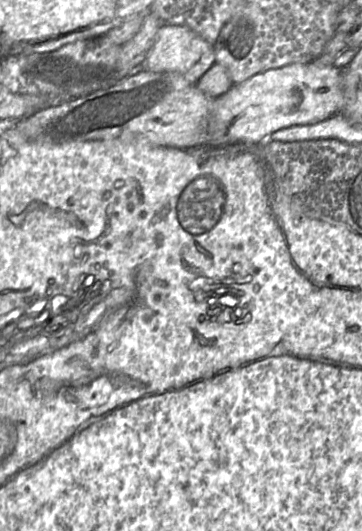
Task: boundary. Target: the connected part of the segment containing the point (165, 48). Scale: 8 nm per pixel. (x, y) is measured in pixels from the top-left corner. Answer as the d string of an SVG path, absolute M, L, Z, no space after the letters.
M163 25L157 32L154 44L142 65L142 69L152 72L179 73L189 82L195 84L214 63L214 45L186 26Z

